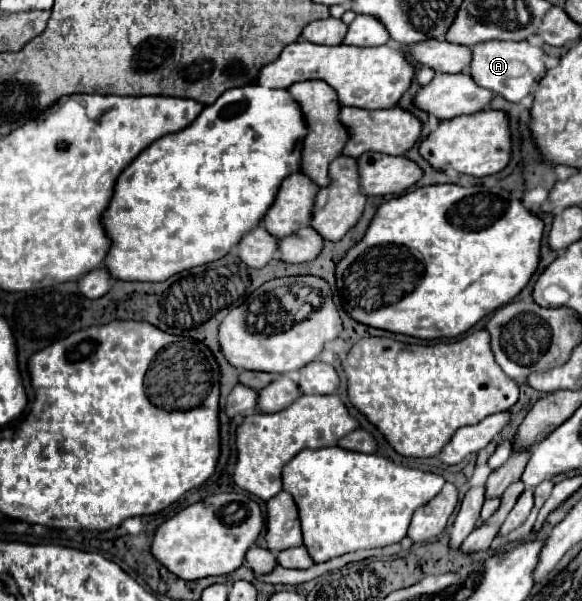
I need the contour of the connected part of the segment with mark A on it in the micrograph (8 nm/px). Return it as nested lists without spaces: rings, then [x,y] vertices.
[[[486,41],[472,47],[468,73],[480,87],[486,87],[494,95],[502,95],[504,99],[518,103],[530,95],[530,87],[546,71],[544,63],[540,61],[542,55],[544,51],[530,45],[528,41]]]

